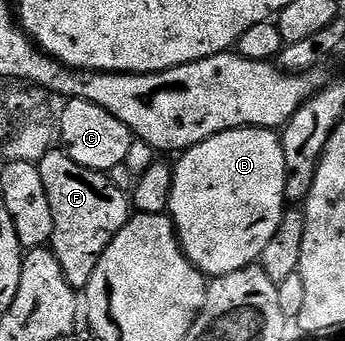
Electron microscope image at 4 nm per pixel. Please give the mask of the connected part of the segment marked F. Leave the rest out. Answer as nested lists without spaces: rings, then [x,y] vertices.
[[[62,149],[47,151],[37,166],[45,185],[45,193],[49,193],[49,209],[53,209],[53,233],[49,250],[57,257],[65,273],[65,281],[69,281],[71,287],[85,289],[89,285],[89,277],[93,277],[93,269],[97,269],[97,261],[101,261],[101,253],[105,253],[109,241],[113,241],[113,237],[121,233],[133,214],[128,192],[123,192],[117,184],[110,183],[107,180],[110,178],[104,172],[90,171],[77,165],[77,161],[73,161]]]

